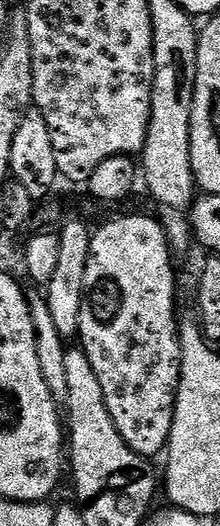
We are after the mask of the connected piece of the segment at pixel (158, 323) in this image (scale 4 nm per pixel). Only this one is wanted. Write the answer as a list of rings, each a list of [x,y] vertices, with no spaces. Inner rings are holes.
[[[155,215],[120,216],[92,232],[90,258],[86,262],[78,344],[86,358],[90,358],[94,374],[98,374],[102,395],[106,397],[106,410],[110,410],[118,434],[122,434],[130,450],[145,458],[156,458],[167,449],[180,385],[180,330],[176,312],[176,268],[172,259],[174,253],[164,227]]]

